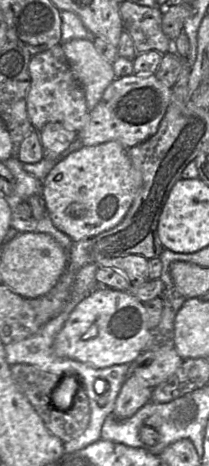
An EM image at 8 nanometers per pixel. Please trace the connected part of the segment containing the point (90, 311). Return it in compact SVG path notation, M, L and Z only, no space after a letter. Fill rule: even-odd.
M98 286L84 298L70 313L67 321L55 337L54 353L61 358L79 361L95 368L106 368L120 364L131 364L142 352L149 339L147 328L147 313L142 302L129 292L117 291L105 286ZM96 325L98 333L89 340L83 341L81 336L92 326Z

